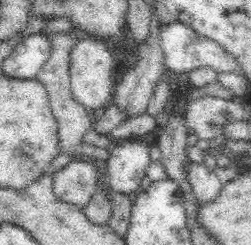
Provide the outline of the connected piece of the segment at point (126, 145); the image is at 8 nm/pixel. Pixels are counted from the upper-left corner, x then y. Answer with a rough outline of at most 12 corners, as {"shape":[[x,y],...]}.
{"shape":[[120,141],[106,161],[111,190],[136,193],[150,164],[144,141]]}

